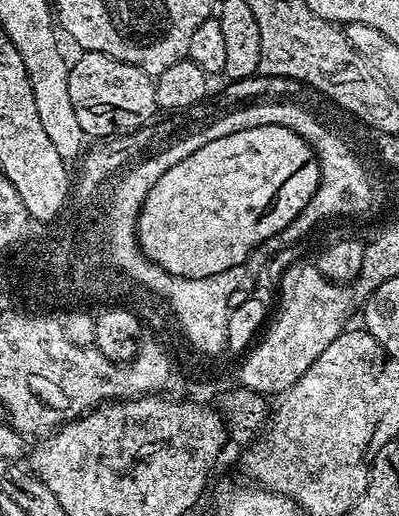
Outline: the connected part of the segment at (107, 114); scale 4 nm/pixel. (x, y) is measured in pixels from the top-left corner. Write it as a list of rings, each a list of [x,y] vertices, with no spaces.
[[[82,52],[79,57],[69,65],[68,87],[77,121],[87,137],[135,132],[159,115],[154,80],[144,70],[99,52]]]

